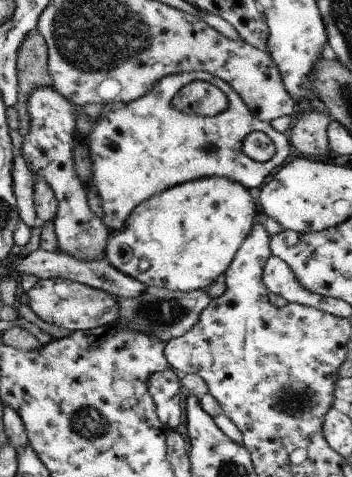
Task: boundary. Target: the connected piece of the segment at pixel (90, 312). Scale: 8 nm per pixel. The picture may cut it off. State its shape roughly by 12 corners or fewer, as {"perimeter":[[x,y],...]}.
{"perimeter":[[39,279],[28,305],[72,331],[116,323],[118,298],[76,280]]}

